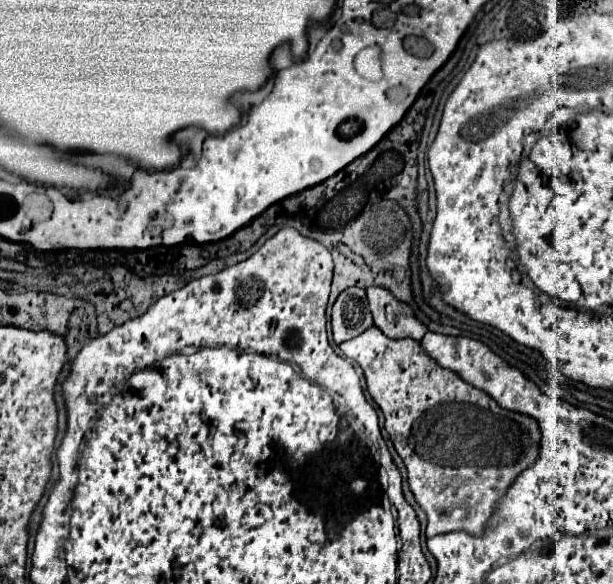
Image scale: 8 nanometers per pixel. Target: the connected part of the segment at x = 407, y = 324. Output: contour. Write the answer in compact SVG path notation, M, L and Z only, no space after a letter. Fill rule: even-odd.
M367 287L367 299L373 323L385 335L391 335L391 339L413 337L421 341L427 333L427 325L417 319L415 311L407 303L399 301L391 291L387 291L387 287Z

